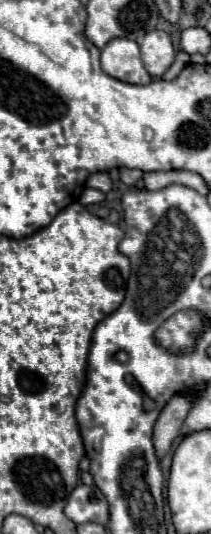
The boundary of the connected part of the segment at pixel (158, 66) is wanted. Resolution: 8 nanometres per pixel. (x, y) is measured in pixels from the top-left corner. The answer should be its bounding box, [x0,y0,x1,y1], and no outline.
[141,30,175,76]

